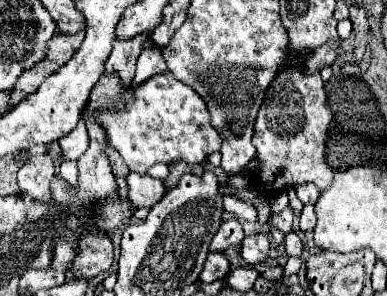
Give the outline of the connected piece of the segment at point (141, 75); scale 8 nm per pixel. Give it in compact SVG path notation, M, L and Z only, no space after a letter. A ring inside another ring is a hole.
M147 38L145 44L143 44L143 50L139 54L137 72L135 72L135 78L133 78L131 86L139 86L141 82L151 78L153 74L159 74L159 72L165 72L165 70L167 70L167 64L163 60L161 48L155 46L155 42L151 38Z

